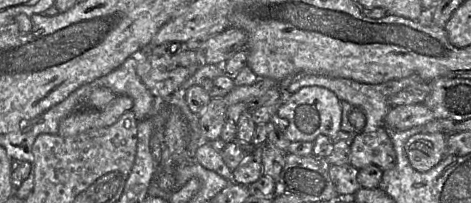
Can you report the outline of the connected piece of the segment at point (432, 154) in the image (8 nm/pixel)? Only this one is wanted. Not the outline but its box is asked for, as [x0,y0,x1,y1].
[404,132,447,173]

